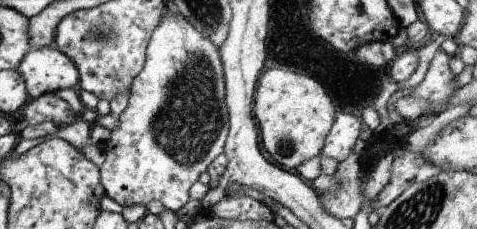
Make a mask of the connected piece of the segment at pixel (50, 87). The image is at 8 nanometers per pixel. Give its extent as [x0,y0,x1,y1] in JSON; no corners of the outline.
[17,45,80,98]

